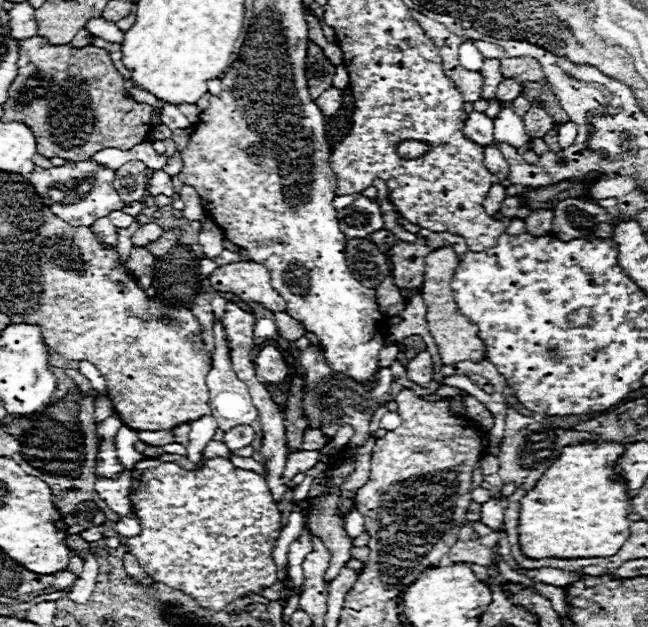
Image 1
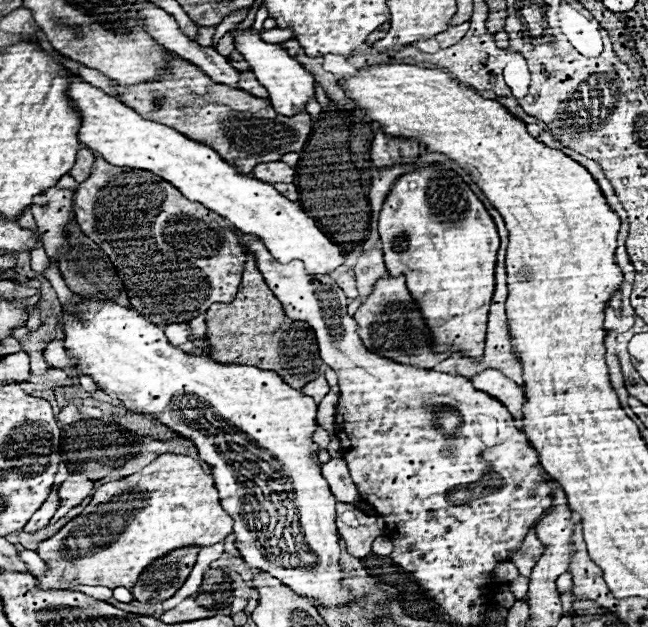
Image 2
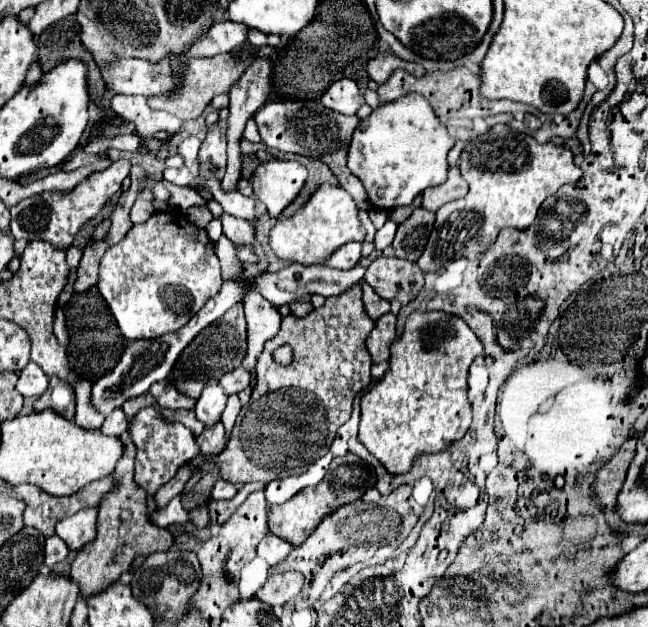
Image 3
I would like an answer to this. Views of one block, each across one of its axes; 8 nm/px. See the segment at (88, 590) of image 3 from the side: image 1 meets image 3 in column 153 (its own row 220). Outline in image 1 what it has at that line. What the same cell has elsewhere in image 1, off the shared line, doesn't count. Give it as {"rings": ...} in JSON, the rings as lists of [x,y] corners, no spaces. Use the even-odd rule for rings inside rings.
{"rings":[[[534,210],[528,218],[524,218],[526,232],[532,236],[544,236],[552,230],[552,220],[554,220],[552,210]]]}

